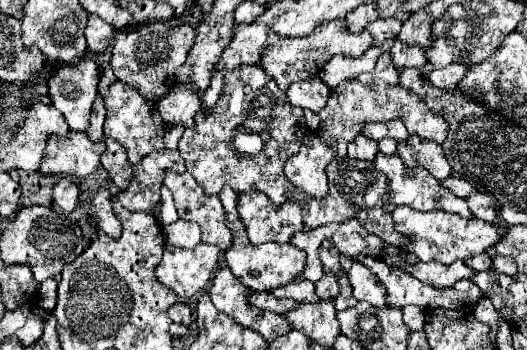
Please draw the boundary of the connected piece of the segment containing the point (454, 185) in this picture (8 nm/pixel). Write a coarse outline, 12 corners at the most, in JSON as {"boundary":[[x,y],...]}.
{"boundary":[[462,177],[444,179],[456,197],[462,199],[476,193],[476,187],[470,185]]}

